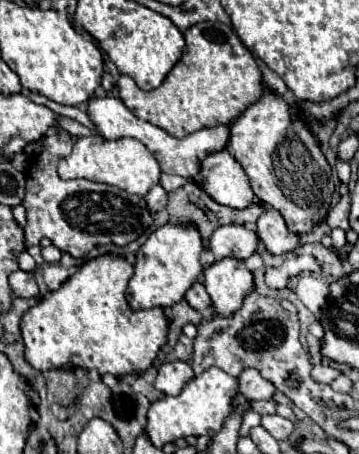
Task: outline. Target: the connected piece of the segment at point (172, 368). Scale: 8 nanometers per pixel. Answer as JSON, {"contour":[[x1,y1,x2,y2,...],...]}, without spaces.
{"contour":[[173,360,159,366,159,374,155,378,155,388,161,390,167,396,175,396,181,392,181,388,193,378,193,368,189,362]]}

